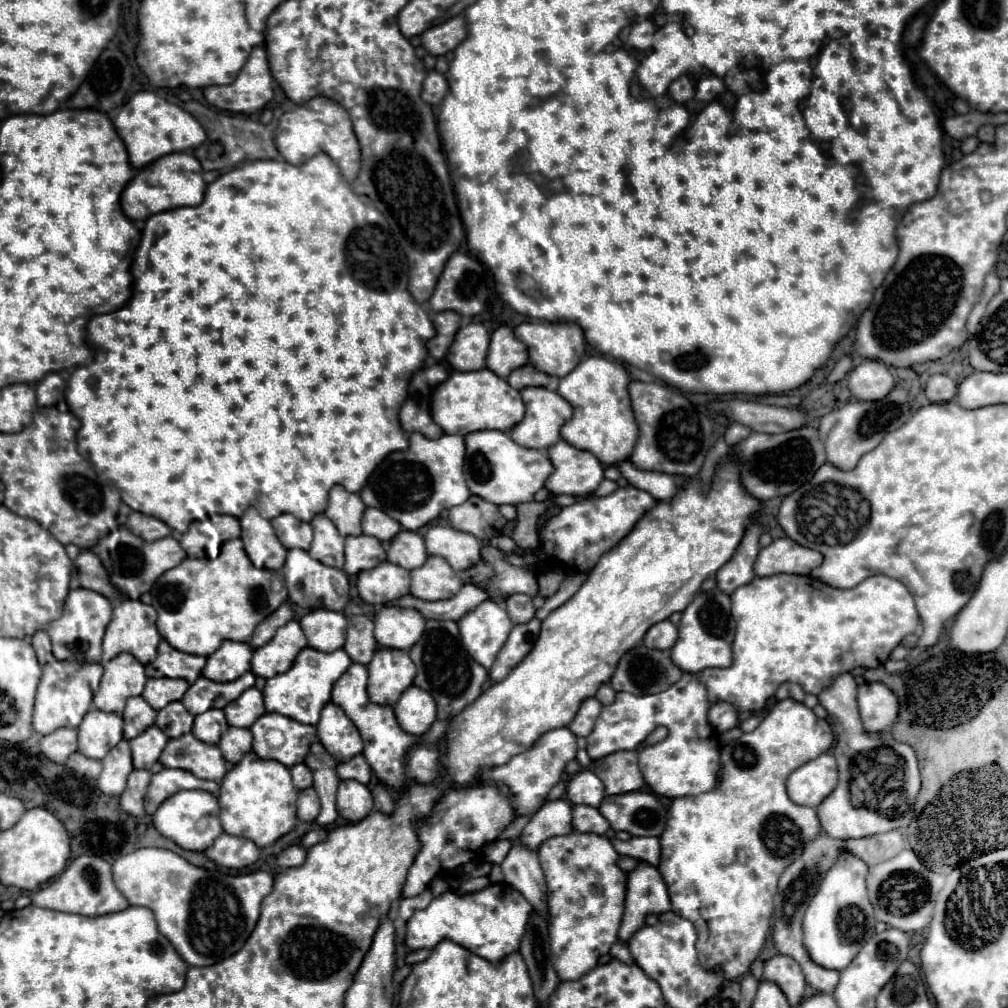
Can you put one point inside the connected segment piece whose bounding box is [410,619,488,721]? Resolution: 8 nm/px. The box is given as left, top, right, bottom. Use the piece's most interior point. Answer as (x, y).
(445, 670)

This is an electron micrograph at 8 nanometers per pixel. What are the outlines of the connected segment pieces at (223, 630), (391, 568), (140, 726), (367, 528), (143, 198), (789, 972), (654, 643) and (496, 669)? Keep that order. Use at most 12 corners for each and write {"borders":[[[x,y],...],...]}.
{"borders":[[[240,539],[186,557],[150,593],[174,649],[248,641],[288,597]],[[388,561],[358,575],[364,603],[410,593],[410,571]],[[142,697],[124,709],[124,739],[140,735],[156,711]],[[368,507],[362,533],[390,541],[400,533],[400,523],[384,511]],[[190,153],[146,165],[124,189],[128,219],[200,205],[206,183]],[[790,957],[766,961],[762,981],[776,983],[792,1007],[806,981]],[[660,621],[648,629],[644,645],[668,651],[676,643],[676,627]],[[536,617],[510,631],[492,669],[502,681],[526,657],[540,633]]]}

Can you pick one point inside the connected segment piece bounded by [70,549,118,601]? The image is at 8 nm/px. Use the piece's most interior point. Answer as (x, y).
(88, 572)

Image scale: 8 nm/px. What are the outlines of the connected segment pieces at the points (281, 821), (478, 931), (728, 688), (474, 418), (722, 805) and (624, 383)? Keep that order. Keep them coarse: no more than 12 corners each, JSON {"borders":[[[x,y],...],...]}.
{"borders":[[[254,753],[222,779],[226,833],[268,847],[296,827],[290,769]],[[508,883],[448,891],[408,921],[406,945],[450,939],[500,963],[532,905]],[[754,577],[732,595],[708,701],[878,667],[920,623],[904,583]],[[490,369],[452,373],[432,395],[444,433],[504,431],[520,391]],[[782,699],[660,835],[698,959],[742,977],[820,837],[786,779],[834,743]],[[584,357],[560,379],[564,441],[606,467],[632,455],[628,371]]]}

